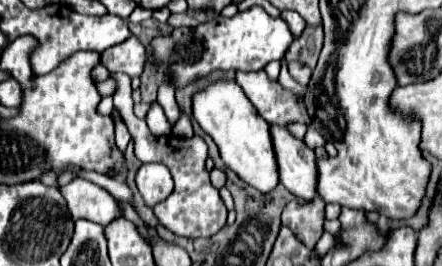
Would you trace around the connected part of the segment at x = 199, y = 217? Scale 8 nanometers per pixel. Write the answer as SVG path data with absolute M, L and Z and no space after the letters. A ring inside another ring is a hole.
M111 74L111 78L117 80L117 92L113 96L115 108L121 114L123 122L127 124L133 142L135 142L135 156L141 162L161 162L169 168L175 190L173 194L157 204L153 208L155 218L163 228L177 236L185 238L209 238L213 236L221 226L225 226L227 220L227 208L219 196L219 190L209 180L209 170L205 168L207 160L207 144L203 138L179 138L179 136L153 136L145 124L145 120L139 120L133 114L133 100L131 100L131 78L125 74Z

